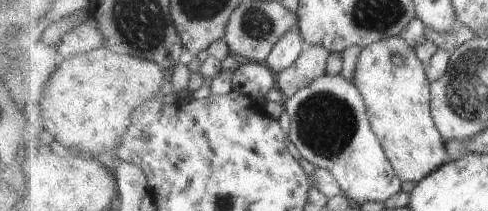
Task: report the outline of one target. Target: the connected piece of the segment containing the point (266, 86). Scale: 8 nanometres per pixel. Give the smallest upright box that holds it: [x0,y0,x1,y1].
[233,61,277,100]

